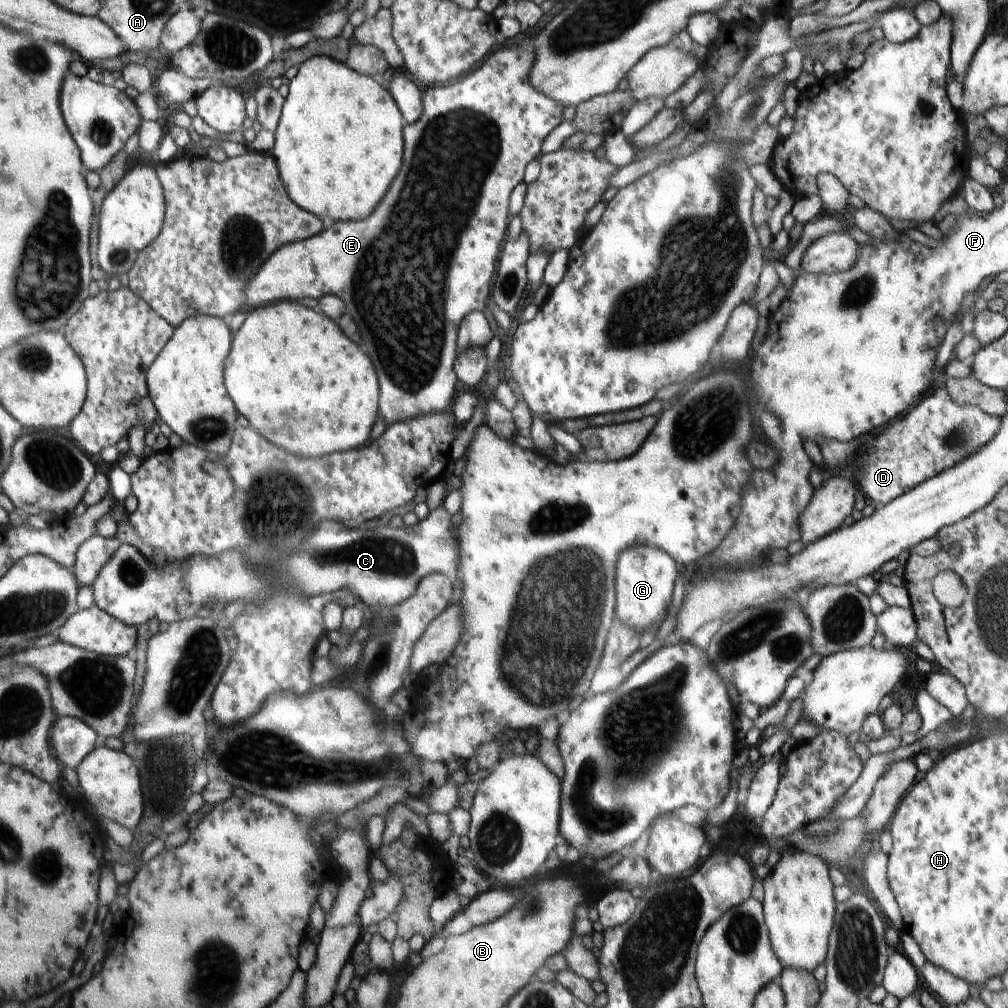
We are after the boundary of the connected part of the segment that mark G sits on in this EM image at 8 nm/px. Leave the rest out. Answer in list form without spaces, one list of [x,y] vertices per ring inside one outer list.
[[[630,546],[628,554],[620,558],[620,582],[615,585],[615,590],[620,590],[620,598],[616,598],[615,602],[620,602],[620,606],[615,606],[615,620],[636,632],[646,630],[650,624],[660,620],[672,598],[676,576],[676,562],[666,551],[656,546]]]

